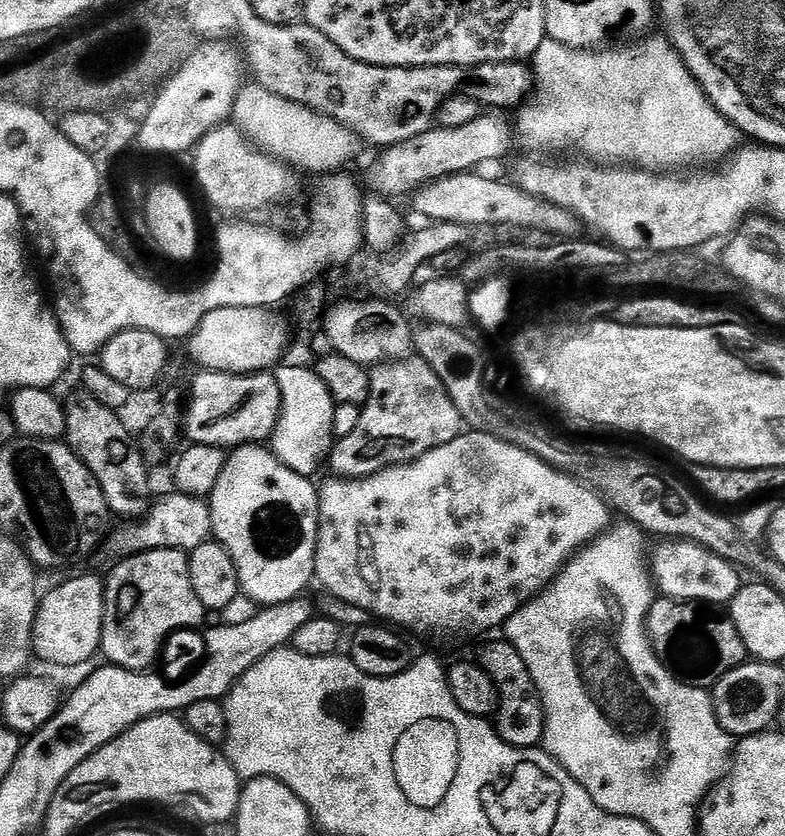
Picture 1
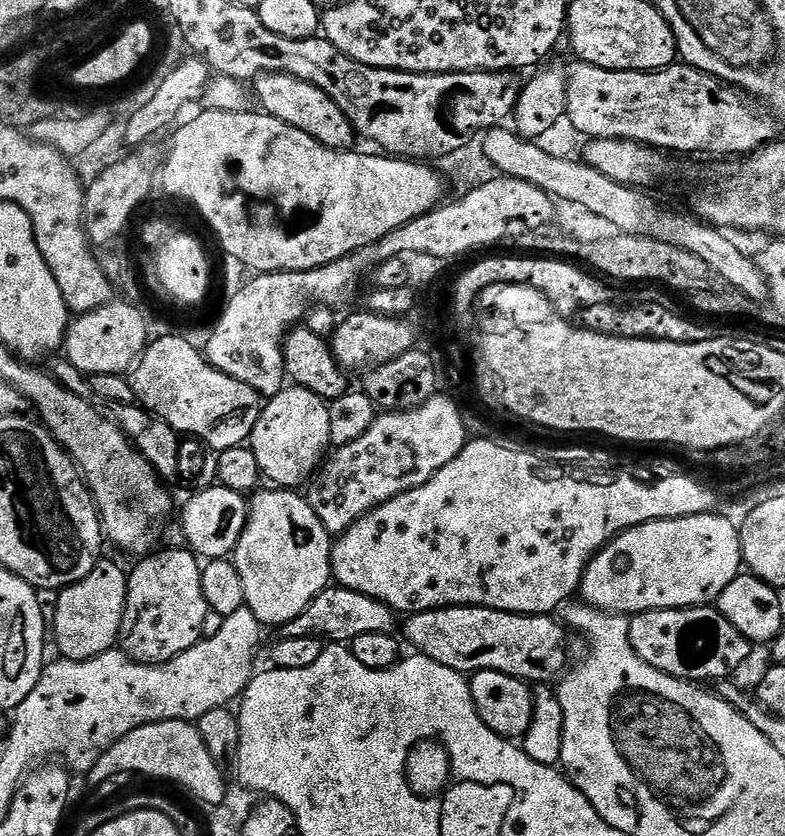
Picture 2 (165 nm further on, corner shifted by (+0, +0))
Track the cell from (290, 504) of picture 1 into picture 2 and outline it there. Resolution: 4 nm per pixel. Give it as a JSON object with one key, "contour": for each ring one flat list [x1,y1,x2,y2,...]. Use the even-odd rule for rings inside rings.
{"contour":[[268,486,257,491,248,500,248,521,242,530,242,538,238,538,234,563,238,574,242,574,242,587,246,589,244,603,252,611,254,618,260,620,261,625,279,626,298,618,298,614,302,614,306,606,310,606,310,602,333,583,333,543,333,533,328,532,326,526,322,526,318,514,314,514,308,504,307,495,296,490]]}

